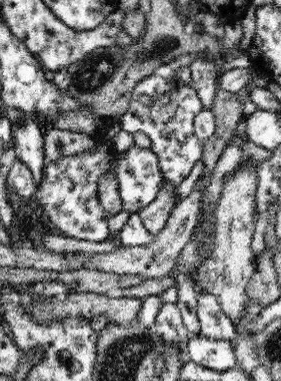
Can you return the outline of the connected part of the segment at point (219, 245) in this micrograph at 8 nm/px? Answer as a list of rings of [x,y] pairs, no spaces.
[[[241,165],[224,184],[218,206],[213,212],[216,216],[214,244],[211,256],[204,260],[198,271],[198,284],[206,294],[213,294],[219,300],[221,310],[235,326],[242,317],[250,300],[247,285],[257,270],[258,259],[251,249],[252,237],[256,229],[256,190],[257,165]]]

